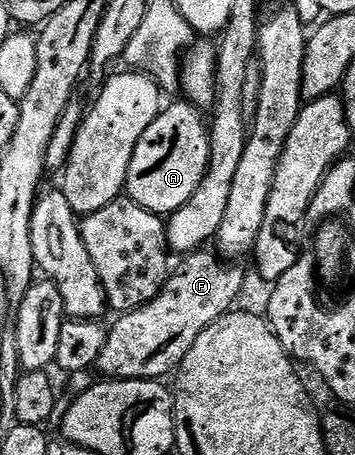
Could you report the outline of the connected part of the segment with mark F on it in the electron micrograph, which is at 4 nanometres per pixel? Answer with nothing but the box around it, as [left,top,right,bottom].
[96,250,247,380]

